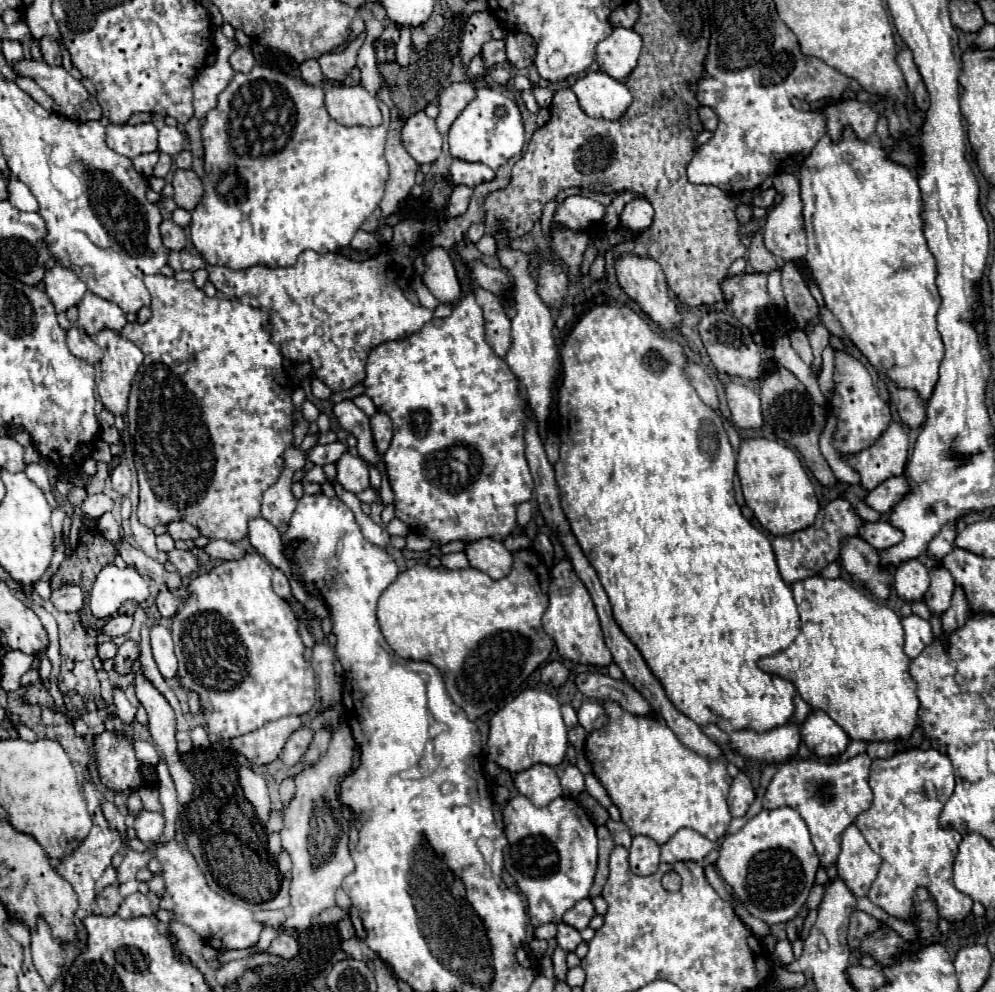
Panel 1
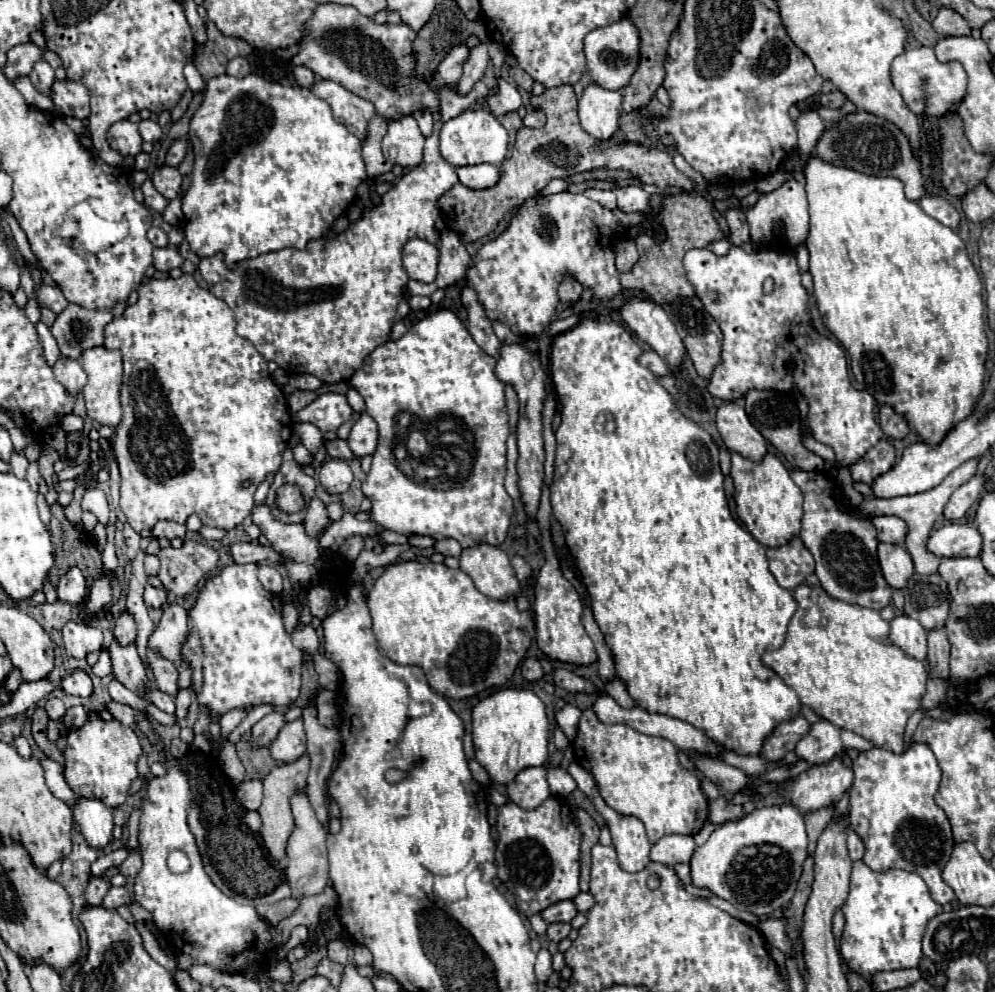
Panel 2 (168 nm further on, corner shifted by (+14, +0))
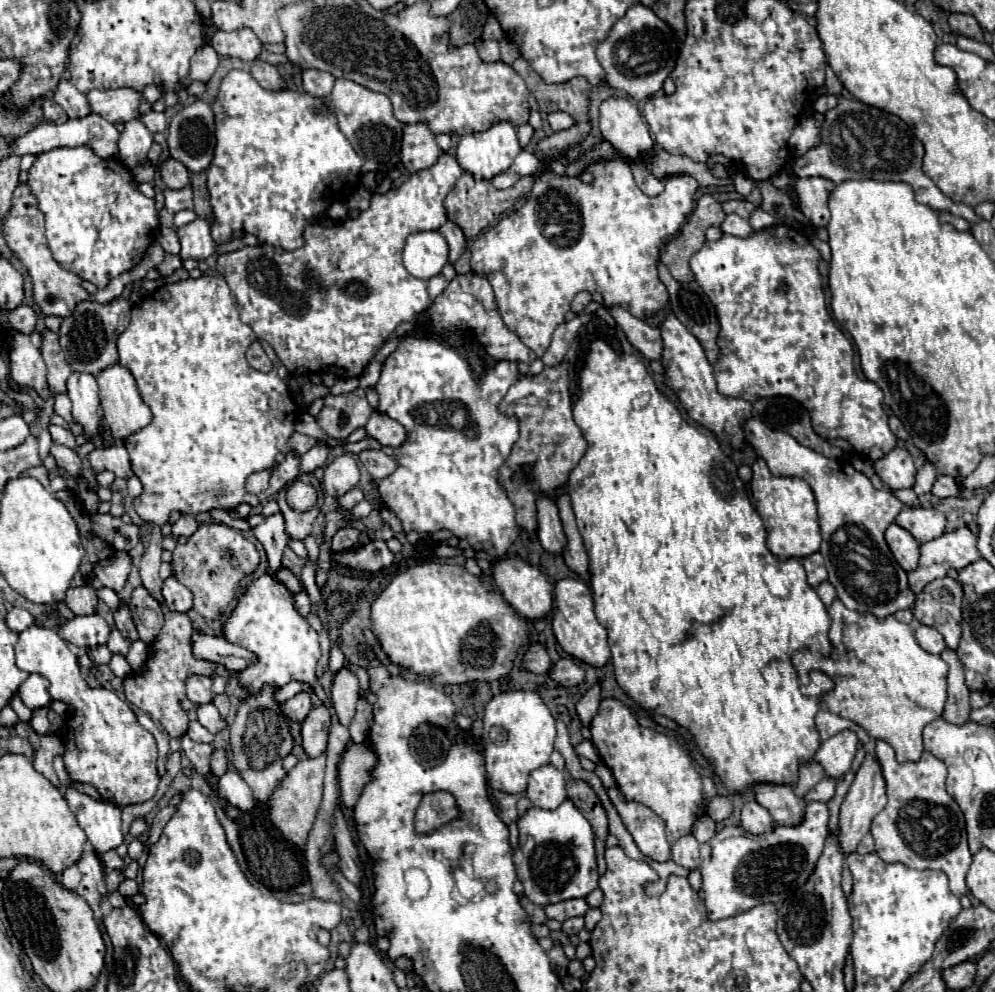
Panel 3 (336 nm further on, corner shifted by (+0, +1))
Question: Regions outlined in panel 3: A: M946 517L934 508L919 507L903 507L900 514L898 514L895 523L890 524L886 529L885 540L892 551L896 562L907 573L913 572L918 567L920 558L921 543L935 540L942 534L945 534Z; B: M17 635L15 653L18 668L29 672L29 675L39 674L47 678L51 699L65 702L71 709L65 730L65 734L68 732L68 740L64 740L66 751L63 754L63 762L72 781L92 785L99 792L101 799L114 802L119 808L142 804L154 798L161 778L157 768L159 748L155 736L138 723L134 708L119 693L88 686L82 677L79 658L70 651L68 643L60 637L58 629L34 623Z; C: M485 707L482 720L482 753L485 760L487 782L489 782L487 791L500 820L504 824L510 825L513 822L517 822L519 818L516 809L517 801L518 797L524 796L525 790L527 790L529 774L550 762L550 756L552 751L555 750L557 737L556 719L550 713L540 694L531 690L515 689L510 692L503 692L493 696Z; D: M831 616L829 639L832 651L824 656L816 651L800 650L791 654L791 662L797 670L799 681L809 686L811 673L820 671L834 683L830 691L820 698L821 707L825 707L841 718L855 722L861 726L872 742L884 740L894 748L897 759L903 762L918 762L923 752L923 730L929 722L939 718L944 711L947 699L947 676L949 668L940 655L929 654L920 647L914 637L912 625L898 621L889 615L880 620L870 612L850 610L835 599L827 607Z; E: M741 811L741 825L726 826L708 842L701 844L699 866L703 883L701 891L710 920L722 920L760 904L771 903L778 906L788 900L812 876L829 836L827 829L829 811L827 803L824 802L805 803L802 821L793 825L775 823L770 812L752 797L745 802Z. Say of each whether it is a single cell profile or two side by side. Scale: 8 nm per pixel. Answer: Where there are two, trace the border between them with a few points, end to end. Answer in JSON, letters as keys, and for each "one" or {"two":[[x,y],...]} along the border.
{"A":{"two":[[894,523],[903,527],[920,543]]},"B":"one","C":{"two":[[488,786],[503,791],[518,796]]},"D":"one","E":{"two":[[774,822],[768,831],[762,833],[751,833],[741,824]]}}

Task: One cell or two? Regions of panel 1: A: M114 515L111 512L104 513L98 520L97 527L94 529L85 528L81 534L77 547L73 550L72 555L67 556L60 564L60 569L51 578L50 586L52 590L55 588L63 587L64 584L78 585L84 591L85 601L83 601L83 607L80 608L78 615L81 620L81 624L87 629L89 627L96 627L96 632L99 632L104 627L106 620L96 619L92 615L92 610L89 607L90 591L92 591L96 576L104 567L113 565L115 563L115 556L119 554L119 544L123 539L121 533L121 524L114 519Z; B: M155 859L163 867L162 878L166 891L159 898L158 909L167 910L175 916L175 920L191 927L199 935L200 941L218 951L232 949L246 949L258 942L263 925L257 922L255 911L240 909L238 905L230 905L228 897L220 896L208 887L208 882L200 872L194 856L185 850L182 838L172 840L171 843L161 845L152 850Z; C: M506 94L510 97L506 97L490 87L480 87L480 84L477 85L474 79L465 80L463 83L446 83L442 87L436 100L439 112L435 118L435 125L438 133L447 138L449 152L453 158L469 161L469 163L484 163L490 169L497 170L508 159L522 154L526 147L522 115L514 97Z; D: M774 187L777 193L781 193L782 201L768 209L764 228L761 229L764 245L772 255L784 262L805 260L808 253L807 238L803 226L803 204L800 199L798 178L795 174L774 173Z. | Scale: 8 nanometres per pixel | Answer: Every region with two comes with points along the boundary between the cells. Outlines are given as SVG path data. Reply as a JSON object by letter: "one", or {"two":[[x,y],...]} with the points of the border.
{"A":{"two":[[96,527],[109,540],[119,542]]},"B":"one","C":{"two":[[476,84],[474,96],[451,123],[447,136]]},"D":"one"}

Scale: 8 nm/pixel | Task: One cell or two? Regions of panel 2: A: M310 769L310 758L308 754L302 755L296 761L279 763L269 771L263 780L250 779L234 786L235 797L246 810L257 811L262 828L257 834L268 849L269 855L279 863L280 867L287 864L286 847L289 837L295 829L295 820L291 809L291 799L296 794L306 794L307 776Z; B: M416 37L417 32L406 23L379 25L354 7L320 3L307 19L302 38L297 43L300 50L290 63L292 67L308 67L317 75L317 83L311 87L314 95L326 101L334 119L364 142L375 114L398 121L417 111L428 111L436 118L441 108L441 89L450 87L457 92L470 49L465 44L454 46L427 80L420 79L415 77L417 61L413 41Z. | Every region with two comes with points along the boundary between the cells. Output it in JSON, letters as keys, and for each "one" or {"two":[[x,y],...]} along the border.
{"A":{"two":[[263,780],[262,798],[257,810]]},"B":{"two":[[318,79],[327,78],[333,80],[359,96],[366,98],[373,105],[376,113]]}}

